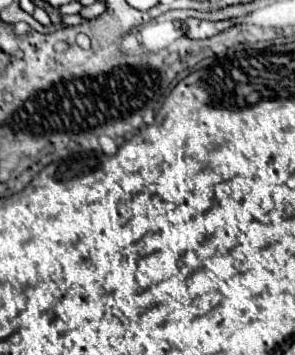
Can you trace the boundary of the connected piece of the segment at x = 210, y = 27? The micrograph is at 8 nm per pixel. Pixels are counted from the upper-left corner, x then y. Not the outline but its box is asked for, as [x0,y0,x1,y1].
[184,18,234,38]

